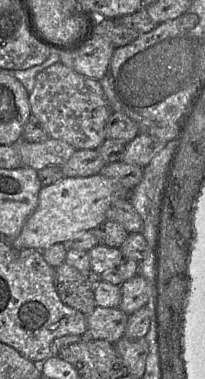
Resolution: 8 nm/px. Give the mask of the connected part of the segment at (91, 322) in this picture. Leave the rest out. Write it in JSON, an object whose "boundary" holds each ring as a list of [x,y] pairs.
{"boundary":[[[97,306],[86,317],[88,338],[115,344],[124,337],[128,319],[129,315],[119,308]]]}

